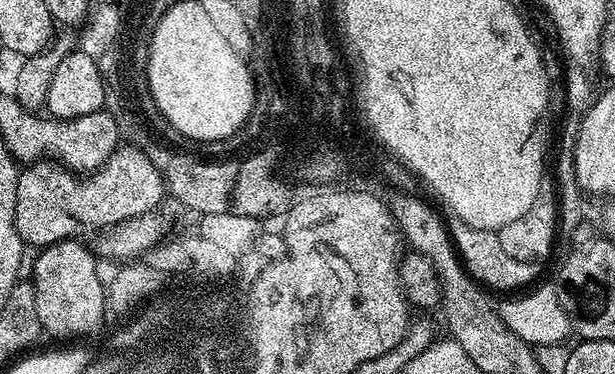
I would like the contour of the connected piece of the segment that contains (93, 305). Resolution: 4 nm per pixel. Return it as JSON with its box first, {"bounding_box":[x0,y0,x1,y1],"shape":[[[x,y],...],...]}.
{"bounding_box":[32,239,108,342],"shape":[[[77,239],[61,240],[50,244],[37,253],[34,260],[34,277],[32,283],[36,294],[36,310],[40,318],[40,326],[48,337],[55,336],[58,342],[74,342],[77,336],[90,336],[102,324],[102,319],[108,315],[106,306],[106,289],[104,280],[98,277],[98,268],[94,265],[95,257],[86,253],[82,244],[77,244]]]}

